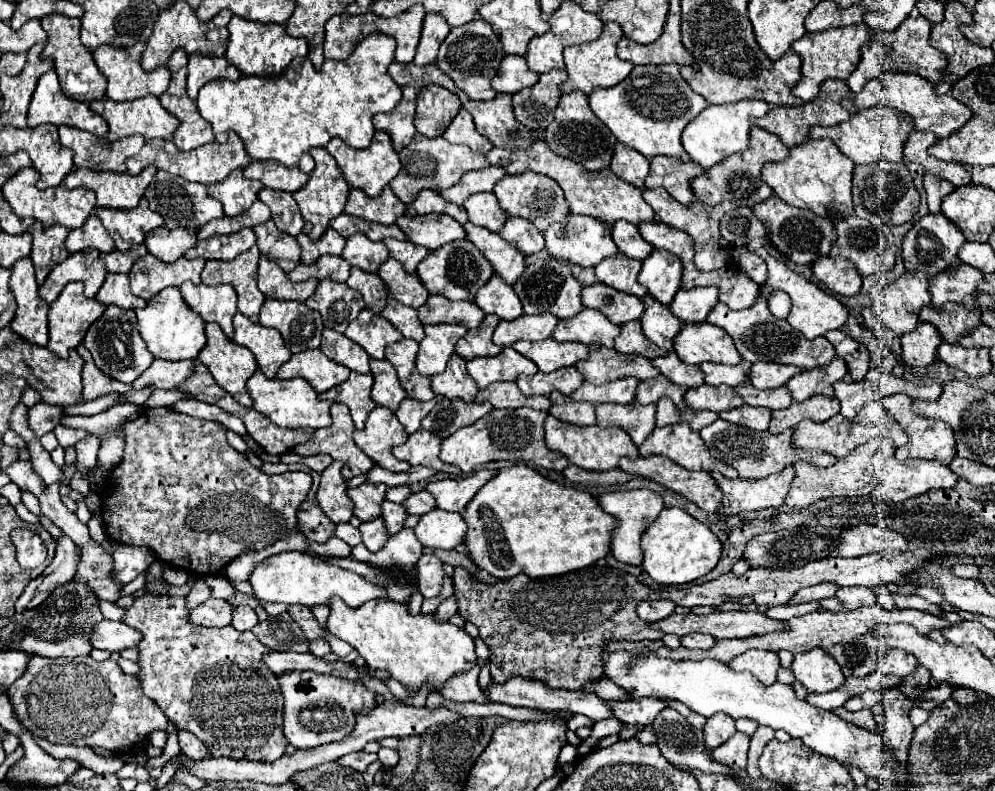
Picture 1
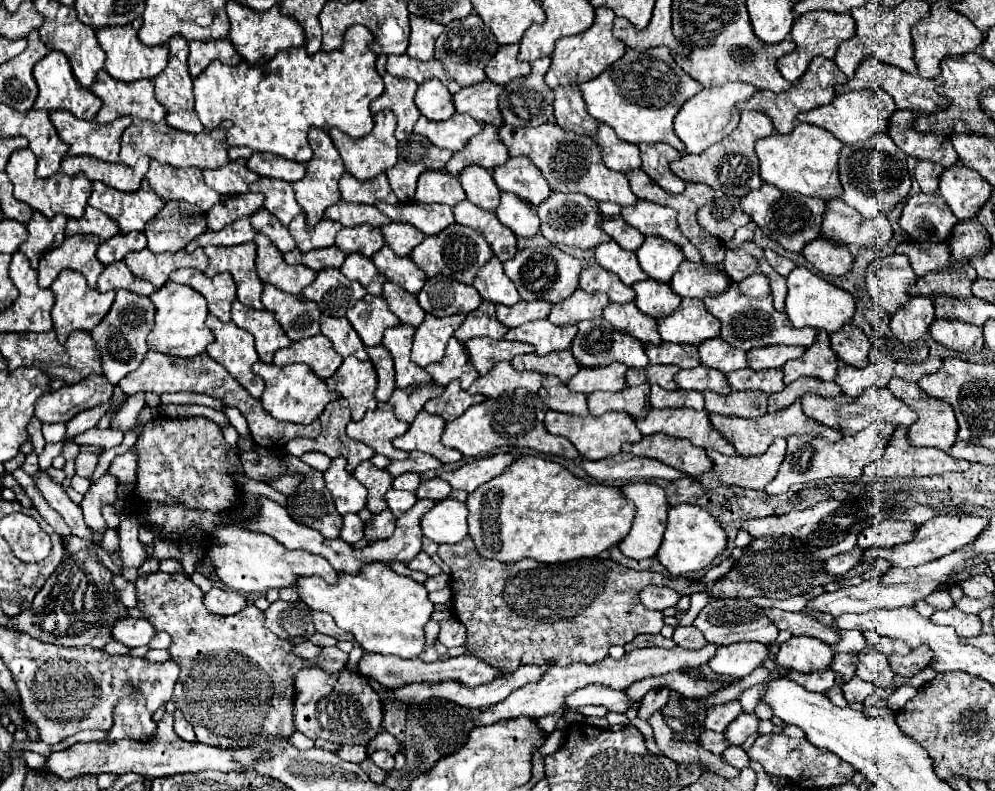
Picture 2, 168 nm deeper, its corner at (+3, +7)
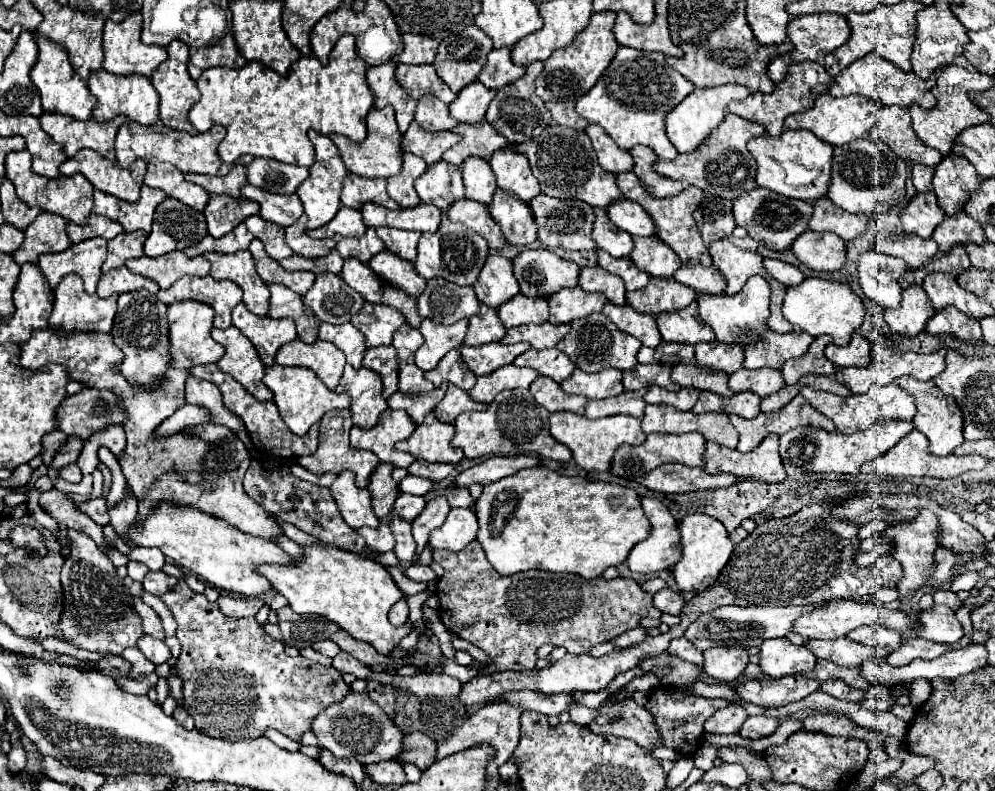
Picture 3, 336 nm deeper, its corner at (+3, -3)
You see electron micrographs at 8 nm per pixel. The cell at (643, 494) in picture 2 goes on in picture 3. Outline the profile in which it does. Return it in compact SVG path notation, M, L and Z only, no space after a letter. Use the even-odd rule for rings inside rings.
M642 498L640 502L646 518L652 524L652 532L628 554L628 568L642 574L672 568L680 558L678 522L658 498Z

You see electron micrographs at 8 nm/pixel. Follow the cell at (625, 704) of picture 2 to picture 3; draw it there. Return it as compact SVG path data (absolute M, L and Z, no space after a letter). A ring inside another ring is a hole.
M524 690L524 694L508 694L504 702L520 702L526 710L536 710L546 716L560 716L562 712L568 712L570 706L578 704L568 694L532 694L530 690Z

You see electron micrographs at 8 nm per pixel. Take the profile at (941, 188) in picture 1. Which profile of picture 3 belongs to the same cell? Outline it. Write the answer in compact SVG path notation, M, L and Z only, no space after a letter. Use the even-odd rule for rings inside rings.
M922 164L912 166L912 182L914 182L918 192L928 192L930 184L932 184L932 178L934 178L934 168L922 166Z

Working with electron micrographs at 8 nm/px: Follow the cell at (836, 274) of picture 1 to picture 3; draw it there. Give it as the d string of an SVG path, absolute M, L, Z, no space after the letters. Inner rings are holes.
M806 230L804 234L800 234L794 244L792 244L792 252L796 254L796 258L812 268L812 270L820 270L820 272L838 272L844 268L844 262L846 262L846 246L844 246L844 240L832 232L812 232L812 230Z

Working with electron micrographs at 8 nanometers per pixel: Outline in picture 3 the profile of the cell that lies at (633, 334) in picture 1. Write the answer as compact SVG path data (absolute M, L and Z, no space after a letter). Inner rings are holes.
M606 302L604 310L602 310L620 330L632 334L634 338L638 338L644 346L648 348L658 348L662 344L660 332L656 330L656 320L654 316L648 314L640 314L634 312L632 306L616 306L612 302Z

